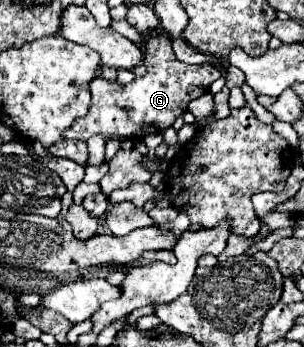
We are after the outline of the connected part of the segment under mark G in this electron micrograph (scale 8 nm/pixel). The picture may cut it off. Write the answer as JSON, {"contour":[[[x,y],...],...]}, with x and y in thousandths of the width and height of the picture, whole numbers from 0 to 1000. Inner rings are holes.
{"contour":[[[520,101],[520,107],[487,107],[480,112],[480,141],[474,141],[474,176],[480,187],[480,216],[447,222],[421,245],[388,245],[362,239],[336,222],[316,222],[296,233],[296,268],[303,268],[303,303],[283,337],[243,349],[243,360],[217,378],[217,401],[270,401],[283,406],[289,395],[329,383],[342,395],[441,395],[467,401],[487,383],[533,383],[546,366],[559,366],[579,337],[605,331],[618,314],[618,297],[664,268],[684,262],[691,239],[724,222],[724,205],[691,187],[618,187],[579,170],[566,147],[566,118],[553,101]],[[408,308],[428,320],[428,331],[408,320]]]}

